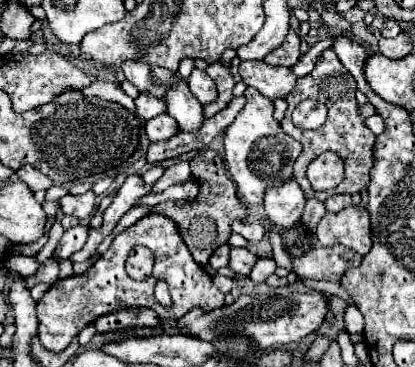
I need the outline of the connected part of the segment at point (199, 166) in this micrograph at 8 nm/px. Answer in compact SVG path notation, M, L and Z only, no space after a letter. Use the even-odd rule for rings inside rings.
M201 150L193 160L191 160L191 173L195 180L199 181L199 194L195 200L171 200L165 204L157 204L153 212L157 214L165 214L171 216L171 220L175 220L179 224L179 230L183 234L185 244L189 246L193 260L201 266L207 264L209 256L223 244L227 244L229 236L231 236L231 224L235 220L245 222L249 212L247 208L241 204L237 190L233 186L233 182L229 180L227 172L225 172L225 164L223 158L215 152L215 150Z

